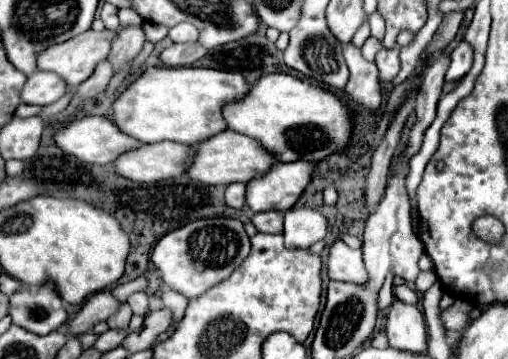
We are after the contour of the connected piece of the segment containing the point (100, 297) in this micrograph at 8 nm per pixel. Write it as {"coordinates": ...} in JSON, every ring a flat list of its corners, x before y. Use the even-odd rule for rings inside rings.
{"coordinates":[[111,291,93,293,85,301,85,305,81,307,81,311,75,315,75,319,67,321,67,333,71,333,71,335,83,335,83,333,91,331,95,323,107,321,113,313,117,313,119,305,121,305,121,301]]}

